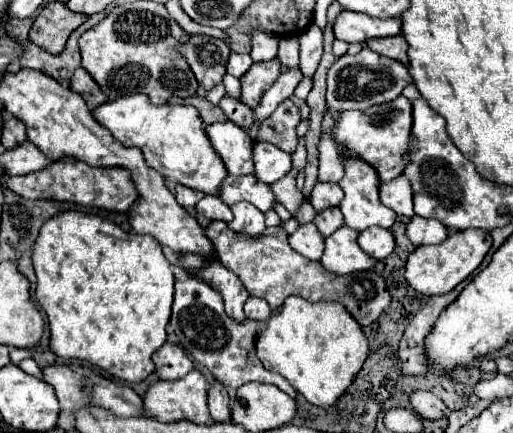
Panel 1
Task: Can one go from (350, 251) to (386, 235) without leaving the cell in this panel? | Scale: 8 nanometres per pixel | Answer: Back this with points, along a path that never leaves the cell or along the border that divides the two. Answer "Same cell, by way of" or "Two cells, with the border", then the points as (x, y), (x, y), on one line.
Two cells, with the border (359, 233), (357, 241), (360, 248), (377, 261)

